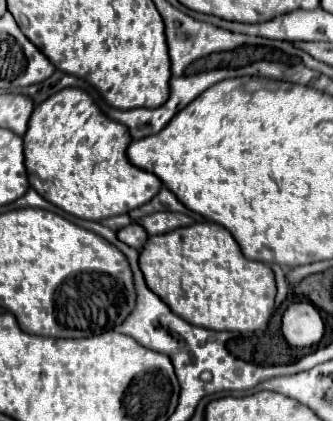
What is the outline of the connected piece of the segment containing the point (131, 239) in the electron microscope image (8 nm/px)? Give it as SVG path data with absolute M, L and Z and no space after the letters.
M130 223L130 225L122 227L122 229L116 233L116 237L118 237L122 243L126 243L126 245L130 245L130 247L134 247L134 249L142 249L144 243L146 243L146 239L148 239L146 231L142 231L142 227L138 227L136 223Z

